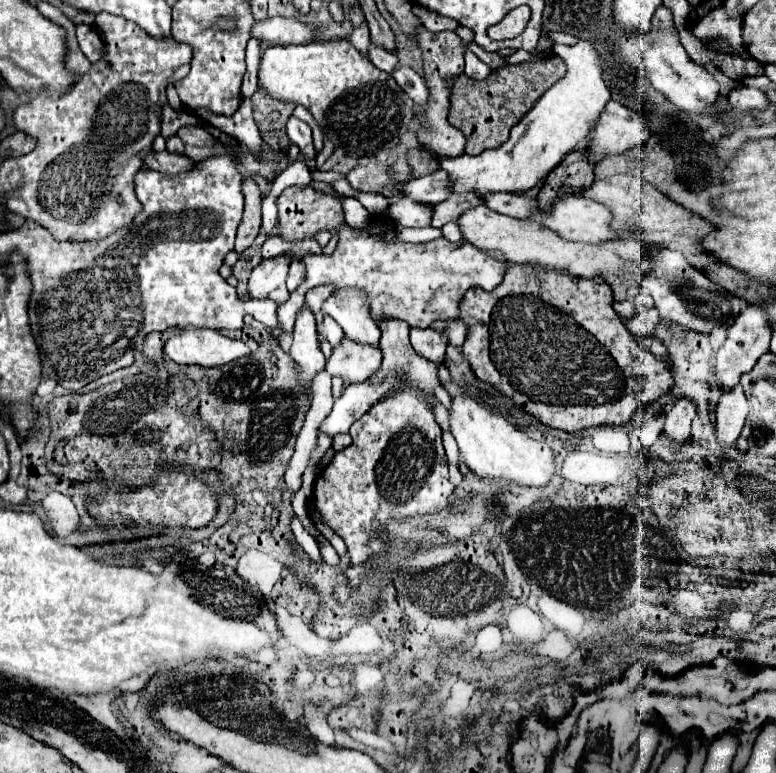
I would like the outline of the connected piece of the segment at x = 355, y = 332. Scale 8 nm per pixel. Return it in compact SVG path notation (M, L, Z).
M345 288L333 294L321 310L321 316L331 316L355 342L379 344L379 326L375 324L369 308L369 296L361 288Z

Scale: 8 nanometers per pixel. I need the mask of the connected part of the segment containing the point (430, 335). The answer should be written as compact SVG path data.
M415 328L411 330L411 344L413 348L425 356L427 360L433 360L433 362L441 362L443 356L445 356L445 348L447 348L447 336L443 332L437 332L433 328Z

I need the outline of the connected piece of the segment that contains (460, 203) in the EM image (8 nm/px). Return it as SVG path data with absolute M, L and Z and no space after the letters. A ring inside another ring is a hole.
M449 196L445 202L435 206L431 226L433 228L441 228L443 224L447 224L451 220L457 220L463 210L475 208L479 204L483 204L481 196Z

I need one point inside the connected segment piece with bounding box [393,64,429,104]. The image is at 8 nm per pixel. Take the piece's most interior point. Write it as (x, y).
(407, 78)

